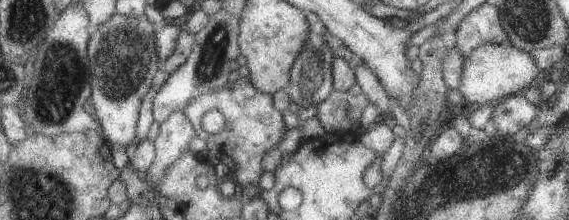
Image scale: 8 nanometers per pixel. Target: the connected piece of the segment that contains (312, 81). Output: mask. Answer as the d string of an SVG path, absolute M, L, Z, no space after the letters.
M316 27L316 29L310 29L308 33L308 39L300 51L300 55L296 57L292 69L290 69L290 83L284 87L284 91L288 93L290 97L290 103L296 103L302 109L308 109L308 107L318 107L332 91L332 61L334 61L334 55L332 55L332 49L334 49L334 39L332 35L324 29L324 27Z

